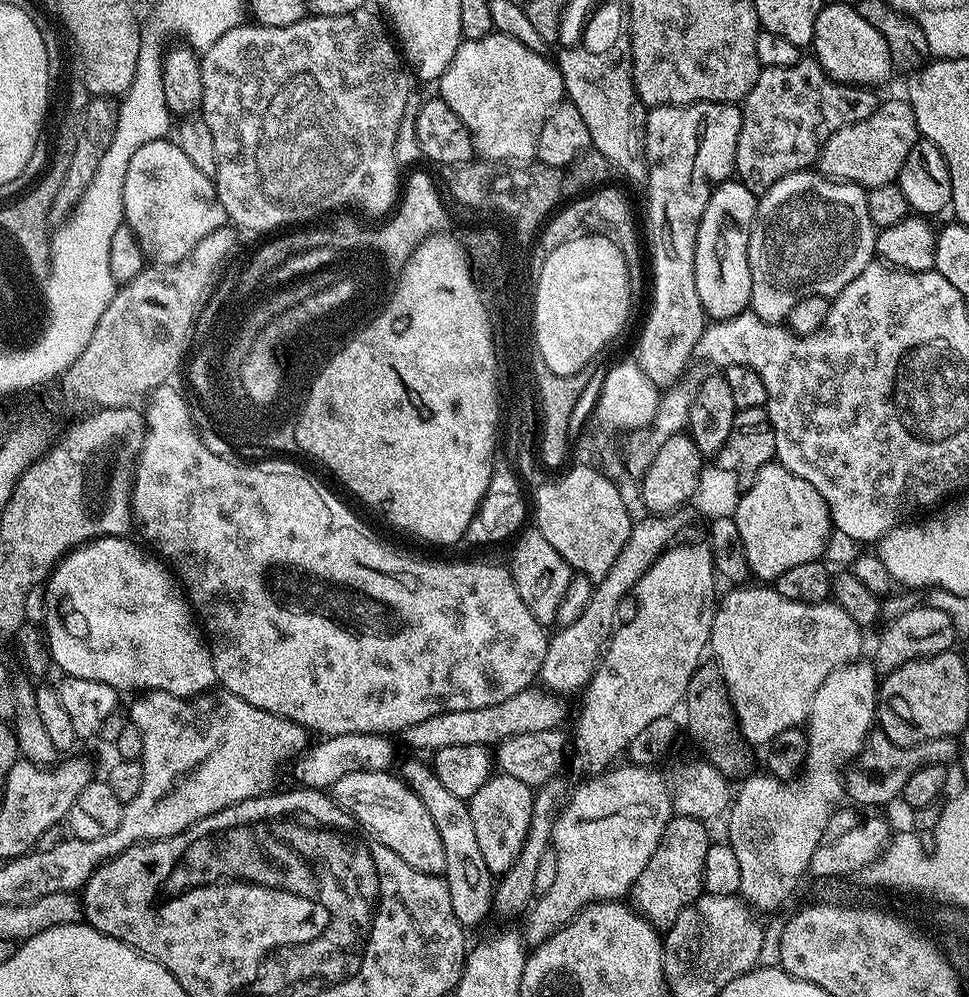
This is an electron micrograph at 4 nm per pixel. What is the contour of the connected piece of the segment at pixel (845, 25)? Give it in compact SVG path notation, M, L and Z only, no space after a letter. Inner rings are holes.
M825 3L820 9L818 18L814 22L814 38L810 45L811 55L822 66L822 70L831 80L837 80L839 84L854 84L858 88L875 89L875 84L884 84L891 76L894 76L892 59L890 58L890 46L886 46L886 38L858 14L858 10L851 3L832 4Z

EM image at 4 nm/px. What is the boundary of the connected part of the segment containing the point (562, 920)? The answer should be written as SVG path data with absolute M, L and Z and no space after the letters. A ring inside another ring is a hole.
M627 766L628 768L616 768L613 770L613 772L610 772L611 770L604 770L601 771L599 774L601 776L596 776L593 778L593 780L588 780L585 782L585 784L580 784L577 786L576 789L572 792L572 797L569 798L568 801L564 804L564 809L557 811L555 813L553 822L552 822L552 843L550 845L551 851L556 853L556 861L558 862L558 875L554 877L554 883L550 885L550 890L546 890L546 894L542 894L538 897L538 899L529 907L526 915L523 917L522 923L524 923L524 932L522 931L522 940L525 945L528 946L537 946L539 944L543 944L544 941L549 940L556 931L560 928L565 928L566 925L570 923L570 921L573 920L573 918L580 912L582 909L588 907L589 904L598 904L601 902L616 902L619 901L621 898L627 897L629 893L632 891L632 887L634 886L634 882L638 878L638 874L642 874L642 870L646 870L646 862L650 862L650 858L654 854L654 850L658 850L658 846L660 845L660 839L662 838L662 834L666 830L666 826L668 825L668 821L672 819L674 813L672 811L672 798L669 792L669 789L666 787L665 781L664 784L660 780L656 780L656 776L651 771L653 770L651 767L648 766Z

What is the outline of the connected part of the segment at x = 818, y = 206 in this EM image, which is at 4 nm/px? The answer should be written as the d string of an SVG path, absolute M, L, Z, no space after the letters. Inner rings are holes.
M805 170L786 174L786 178L774 182L774 186L770 186L768 193L757 199L756 213L748 243L750 294L752 295L750 311L755 316L762 318L762 322L770 322L771 324L787 321L790 310L794 310L794 302L798 302L801 296L827 296L829 298L837 296L843 288L850 286L850 282L854 282L854 278L858 278L858 274L862 274L862 270L866 270L868 264L873 263L874 257L877 255L876 234L878 229L874 226L874 222L870 222L870 210L866 210L867 197L867 191L861 184L852 184L849 180L835 180L830 176L825 176L819 170Z

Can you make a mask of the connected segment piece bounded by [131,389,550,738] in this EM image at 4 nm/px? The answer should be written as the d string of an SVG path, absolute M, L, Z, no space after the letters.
M164 389L164 391L158 394L152 392L148 402L148 408L146 407L147 432L144 437L144 449L141 450L138 457L140 466L136 472L136 488L133 487L131 489L134 516L139 524L141 522L145 538L153 544L151 547L167 561L177 581L182 585L188 602L192 605L192 611L196 613L199 623L202 625L202 631L208 641L208 649L212 652L216 684L223 691L234 694L246 702L250 702L250 706L258 706L270 714L281 716L287 720L293 720L295 724L301 724L302 727L311 730L313 733L321 732L319 735L327 738L329 736L337 736L338 734L354 734L355 732L402 734L410 726L414 726L418 722L426 722L426 718L430 718L434 714L442 714L450 710L478 710L482 706L494 706L498 702L506 702L506 698L514 698L514 694L533 687L537 683L540 675L540 667L546 658L550 636L546 631L545 625L540 624L538 618L534 618L534 614L530 614L526 602L522 602L522 598L512 581L511 571L505 565L503 568L500 564L443 564L440 560L415 560L412 556L403 556L402 553L395 552L390 545L383 544L382 541L375 540L372 536L367 536L360 528L355 528L352 525L351 510L326 485L319 484L316 480L311 480L295 463L289 467L273 463L260 464L260 467L248 468L238 466L237 463L217 459L216 456L209 455L209 452L205 451L204 445L200 444L200 441L193 435L193 428L191 428L189 423L188 412L185 411L185 406L181 403L180 397L176 396L175 392L172 392L172 389Z

